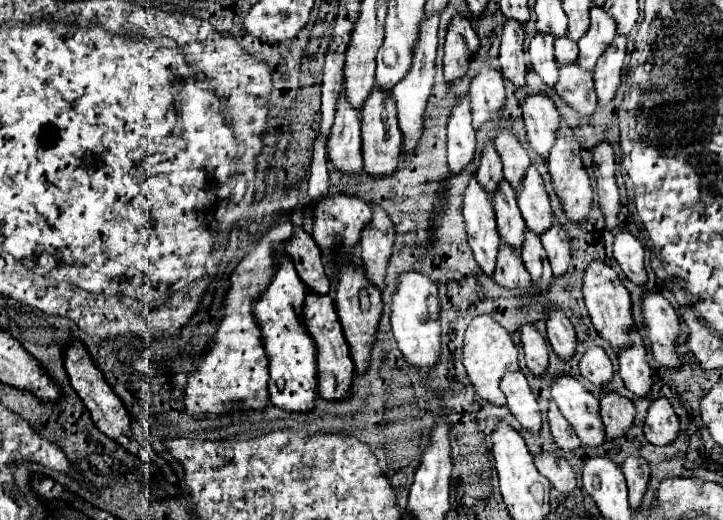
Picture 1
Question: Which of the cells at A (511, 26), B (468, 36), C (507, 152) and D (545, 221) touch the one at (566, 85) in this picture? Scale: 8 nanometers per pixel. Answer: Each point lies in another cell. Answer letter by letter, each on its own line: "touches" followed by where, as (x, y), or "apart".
A: apart
B: apart
C: apart
D: apart

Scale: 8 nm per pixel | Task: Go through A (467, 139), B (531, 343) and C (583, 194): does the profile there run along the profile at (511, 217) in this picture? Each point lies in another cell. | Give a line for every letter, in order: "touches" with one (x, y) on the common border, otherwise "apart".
A: apart
B: apart
C: apart

